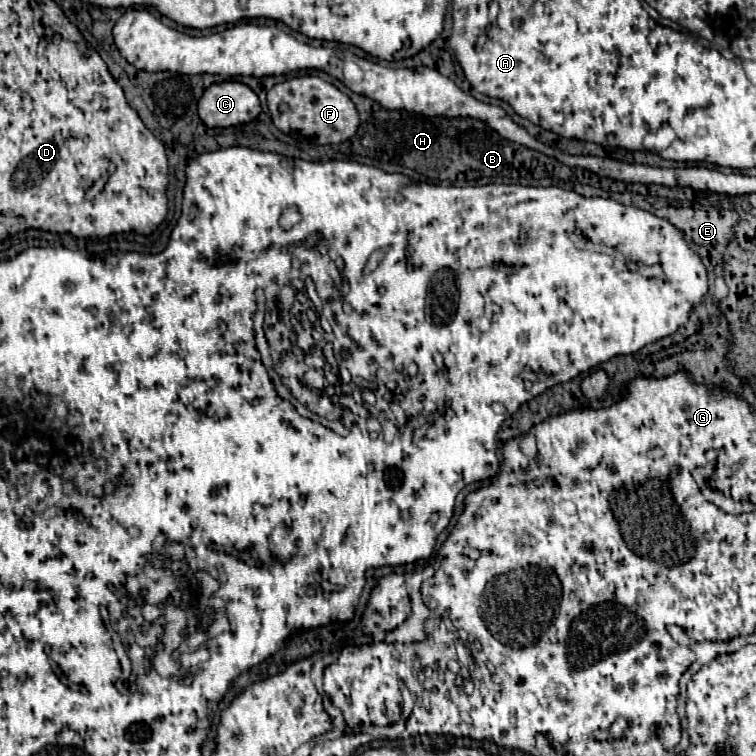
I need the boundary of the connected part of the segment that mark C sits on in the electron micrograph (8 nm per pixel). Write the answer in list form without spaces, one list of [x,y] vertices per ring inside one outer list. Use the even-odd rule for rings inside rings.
[[[241,82],[209,86],[199,98],[199,118],[211,128],[229,128],[253,122],[261,112],[257,94]]]

